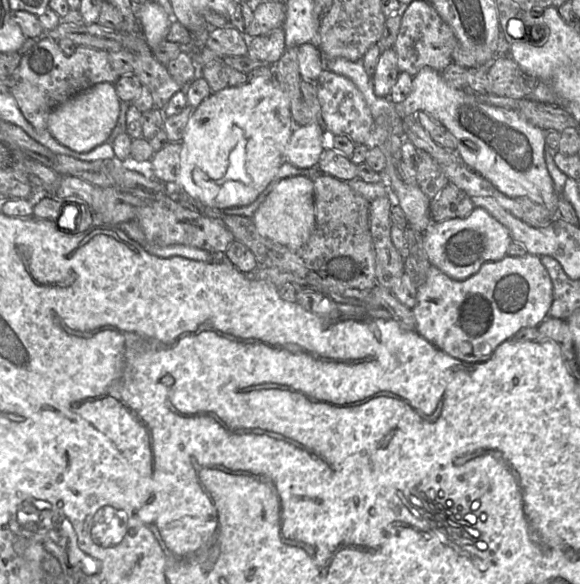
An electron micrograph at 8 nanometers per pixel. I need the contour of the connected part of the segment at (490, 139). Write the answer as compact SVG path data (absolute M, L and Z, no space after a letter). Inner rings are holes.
M428 67L413 76L410 94L404 101L396 104L395 109L402 117L420 111L431 114L455 137L456 152L470 169L491 182L504 195L511 198L526 197L558 215L558 201L562 195L556 192L546 166L545 131L528 122L517 110L481 103L471 92L450 86L440 72Z

